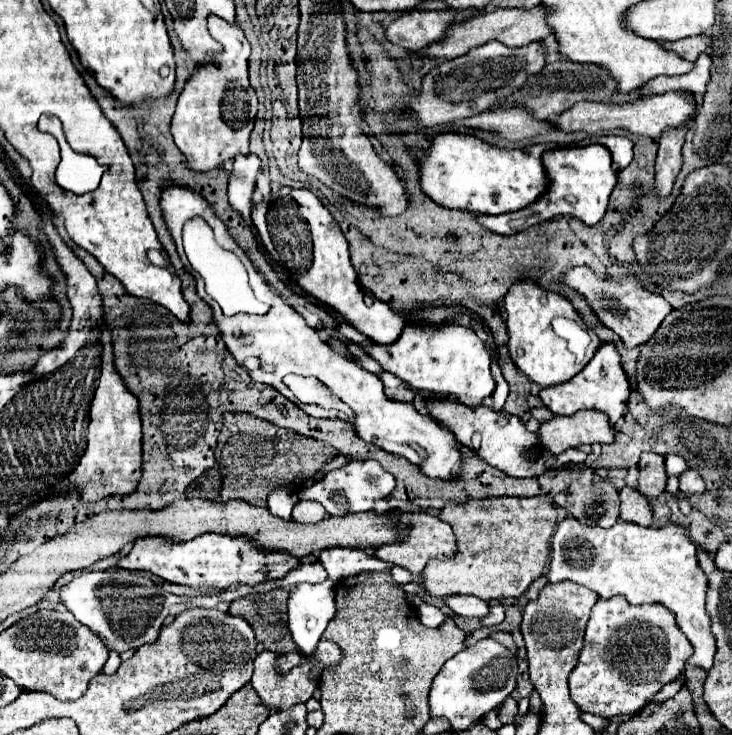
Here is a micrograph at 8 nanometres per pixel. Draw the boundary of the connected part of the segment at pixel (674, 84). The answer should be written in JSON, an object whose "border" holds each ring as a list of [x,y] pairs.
{"border":[[[701,54],[695,60],[695,68],[687,74],[681,76],[659,76],[657,80],[647,82],[637,96],[651,96],[651,94],[659,94],[659,92],[669,92],[669,90],[687,90],[693,92],[697,96],[705,94],[705,88],[711,80],[711,56],[709,54]]]}

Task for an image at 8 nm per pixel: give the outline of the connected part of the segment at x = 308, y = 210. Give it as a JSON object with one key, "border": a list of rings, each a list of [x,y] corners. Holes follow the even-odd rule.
{"border":[[[279,188],[271,194],[269,202],[261,202],[253,208],[253,226],[267,254],[275,262],[279,256],[279,262],[289,270],[293,282],[297,282],[309,296],[339,312],[345,324],[351,324],[375,344],[393,344],[401,336],[403,328],[411,324],[407,316],[395,312],[387,302],[371,296],[371,292],[359,284],[357,272],[349,260],[347,240],[341,234],[339,224],[335,224],[329,210],[307,188]],[[309,256],[313,256],[311,268]]]}

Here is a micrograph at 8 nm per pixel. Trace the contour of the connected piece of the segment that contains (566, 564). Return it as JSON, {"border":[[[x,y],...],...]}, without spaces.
{"border":[[[565,518],[553,536],[547,582],[555,584],[569,580],[591,588],[603,600],[621,594],[631,604],[663,604],[675,614],[679,630],[695,650],[687,662],[709,670],[713,666],[715,638],[711,634],[711,618],[705,610],[707,576],[699,568],[695,552],[697,546],[679,524],[643,528],[617,520],[615,526],[605,530]]]}

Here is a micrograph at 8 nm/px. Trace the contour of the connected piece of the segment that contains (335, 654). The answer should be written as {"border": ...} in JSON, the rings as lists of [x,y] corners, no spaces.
{"border":[[[325,640],[319,644],[319,648],[315,650],[315,656],[311,658],[323,658],[323,670],[327,670],[327,668],[333,668],[343,658],[343,652],[335,642]]]}

